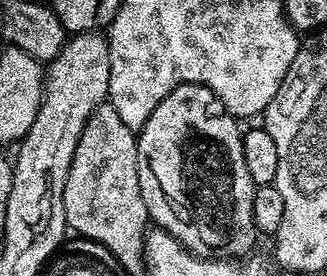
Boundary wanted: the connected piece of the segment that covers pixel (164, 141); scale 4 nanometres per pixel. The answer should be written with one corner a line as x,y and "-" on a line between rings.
187,83
174,87
174,91
170,91
170,95
166,95
166,99
162,99
162,103
158,103
158,107
154,107
150,119
146,119
146,123
138,130
136,138
136,146
138,147
138,187
142,195
142,203
146,203
149,222
155,228
166,231
187,253
192,253
196,257
240,259
253,252
252,247
258,240
256,224
254,223
254,195
256,194
257,185
254,183
254,179
250,179
250,171
246,168
246,159
242,156
243,138
244,129
241,122
223,105
218,99
218,95
214,95
214,91
210,91
210,87
189,85

